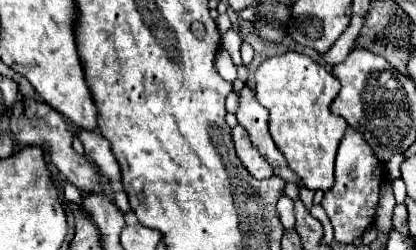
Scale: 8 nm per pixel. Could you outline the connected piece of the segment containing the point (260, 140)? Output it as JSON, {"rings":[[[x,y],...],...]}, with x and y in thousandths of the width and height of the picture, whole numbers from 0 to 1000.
{"rings":[[[587,352],[577,368],[577,424],[572,424],[567,472],[572,472],[577,504],[596,528],[606,576],[620,592],[630,632],[659,672],[659,696],[688,728],[707,728],[712,744],[726,744],[721,704],[707,696],[688,664],[683,624],[663,592],[663,576],[644,528],[644,440],[635,440],[625,424],[625,408],[611,392],[611,368],[601,352]]]}

